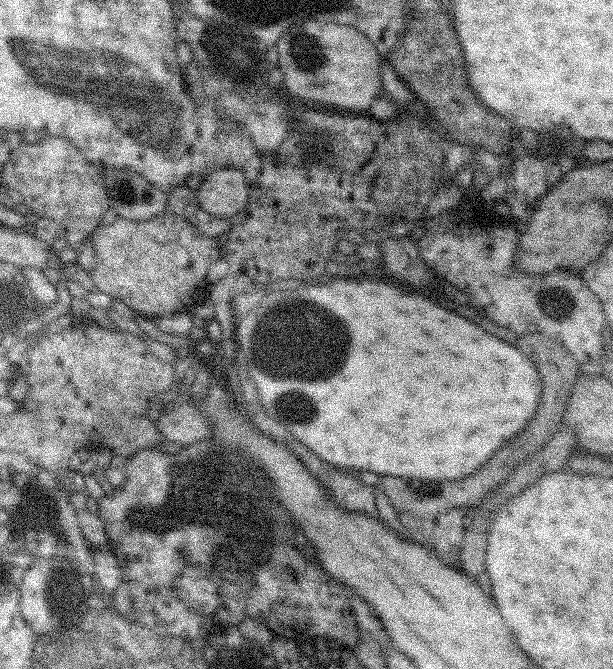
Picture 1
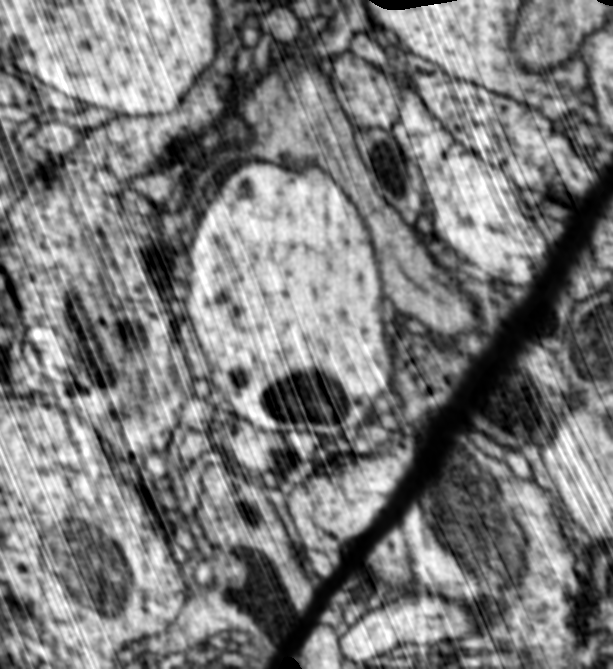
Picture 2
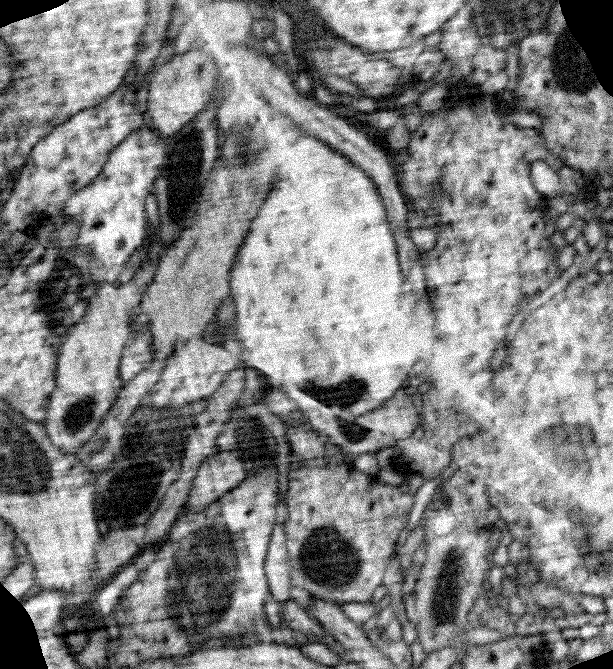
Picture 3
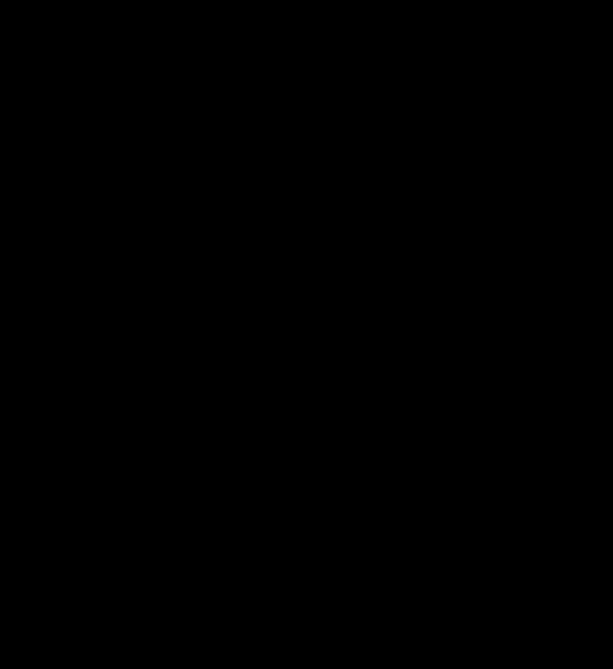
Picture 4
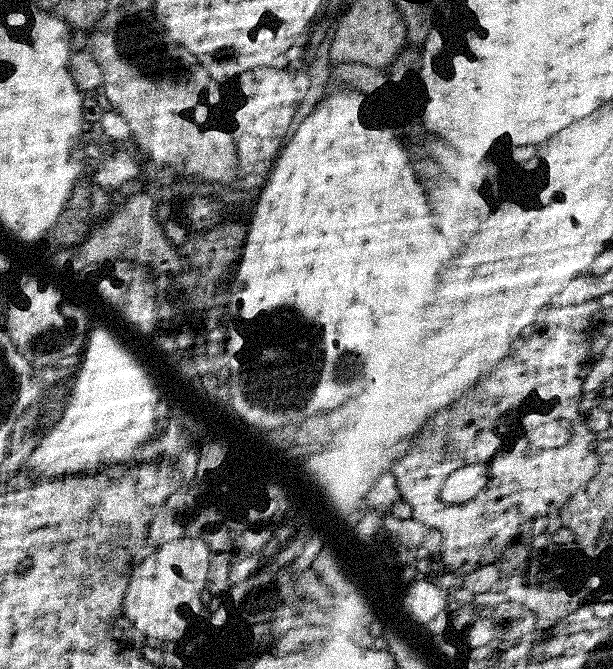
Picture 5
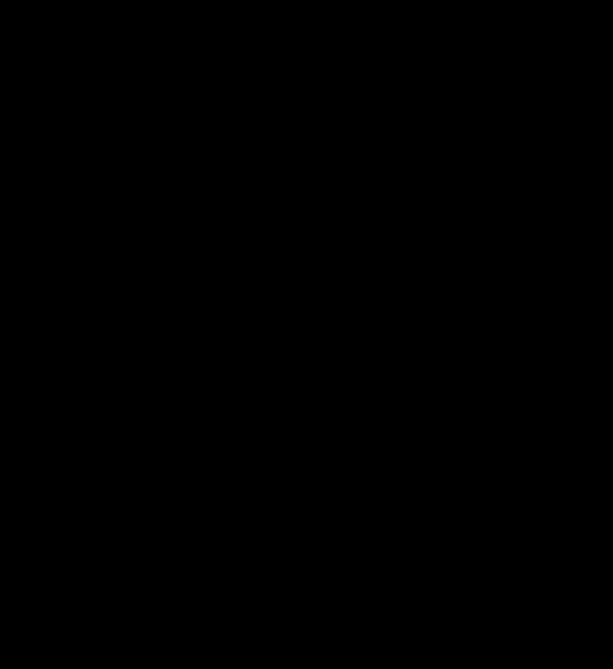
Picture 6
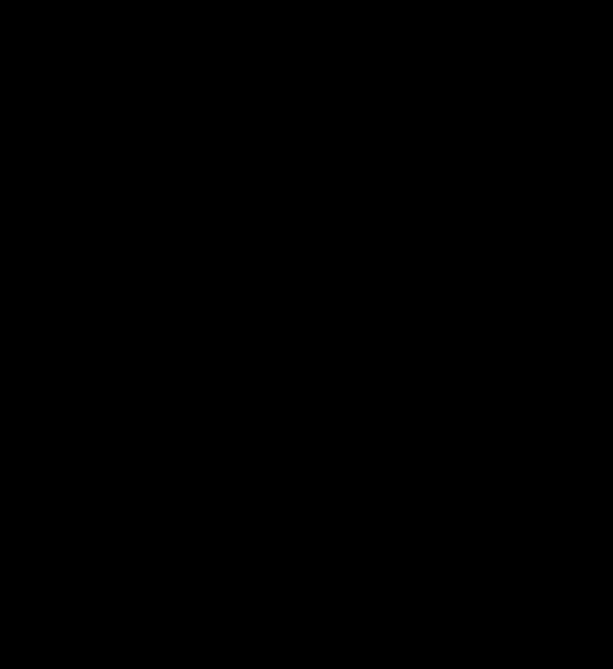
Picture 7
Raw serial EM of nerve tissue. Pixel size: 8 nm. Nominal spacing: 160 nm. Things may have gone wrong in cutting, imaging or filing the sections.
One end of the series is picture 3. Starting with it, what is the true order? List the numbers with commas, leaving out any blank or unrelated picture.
3, 2, 1, 5

